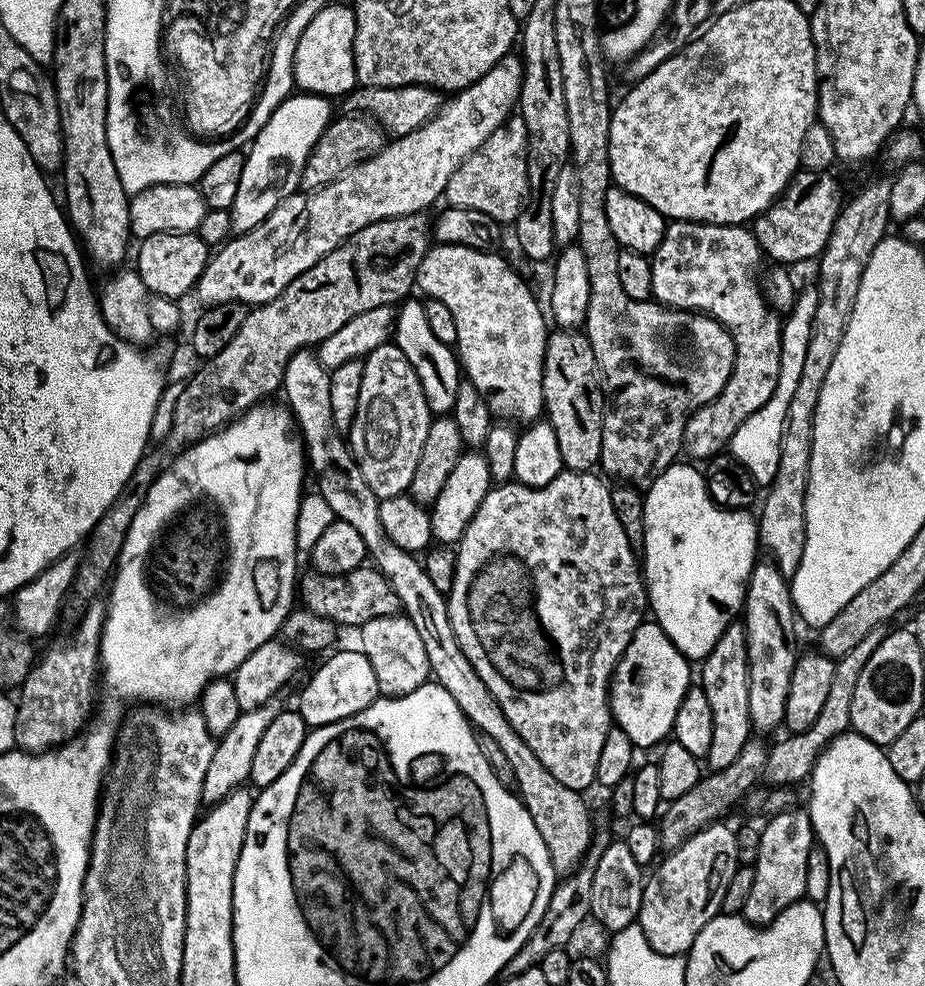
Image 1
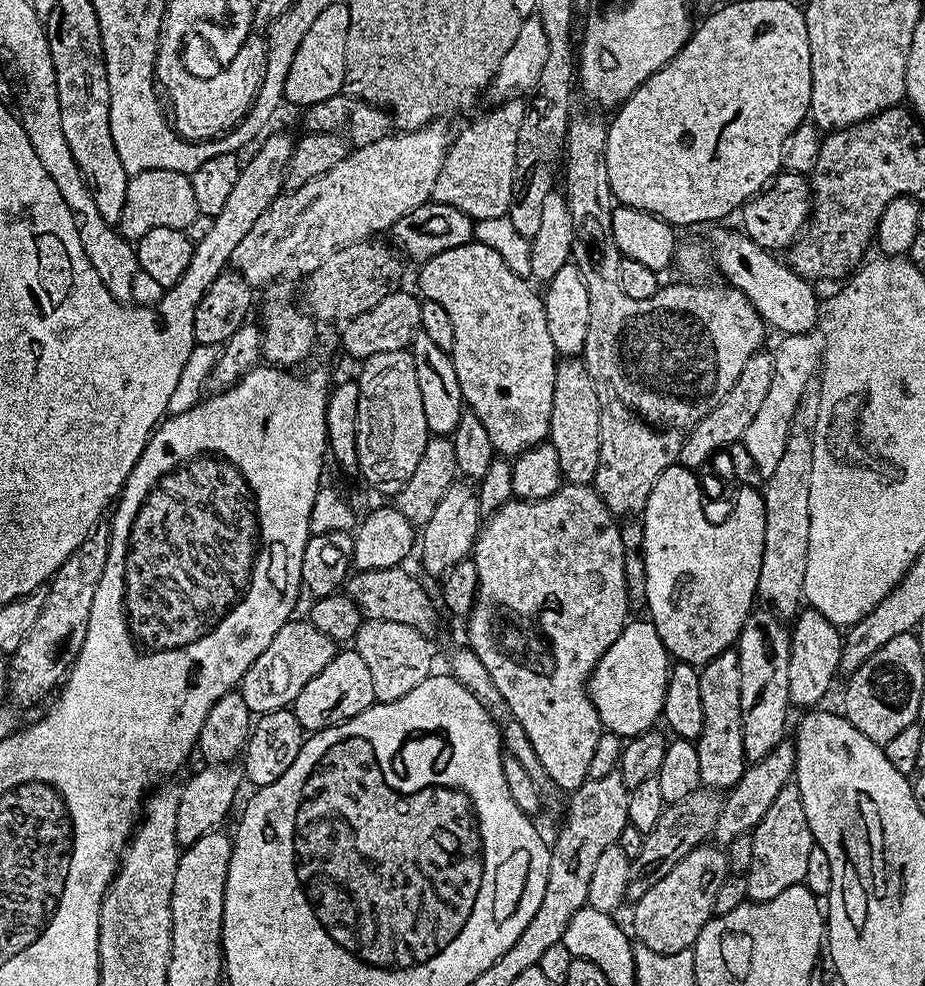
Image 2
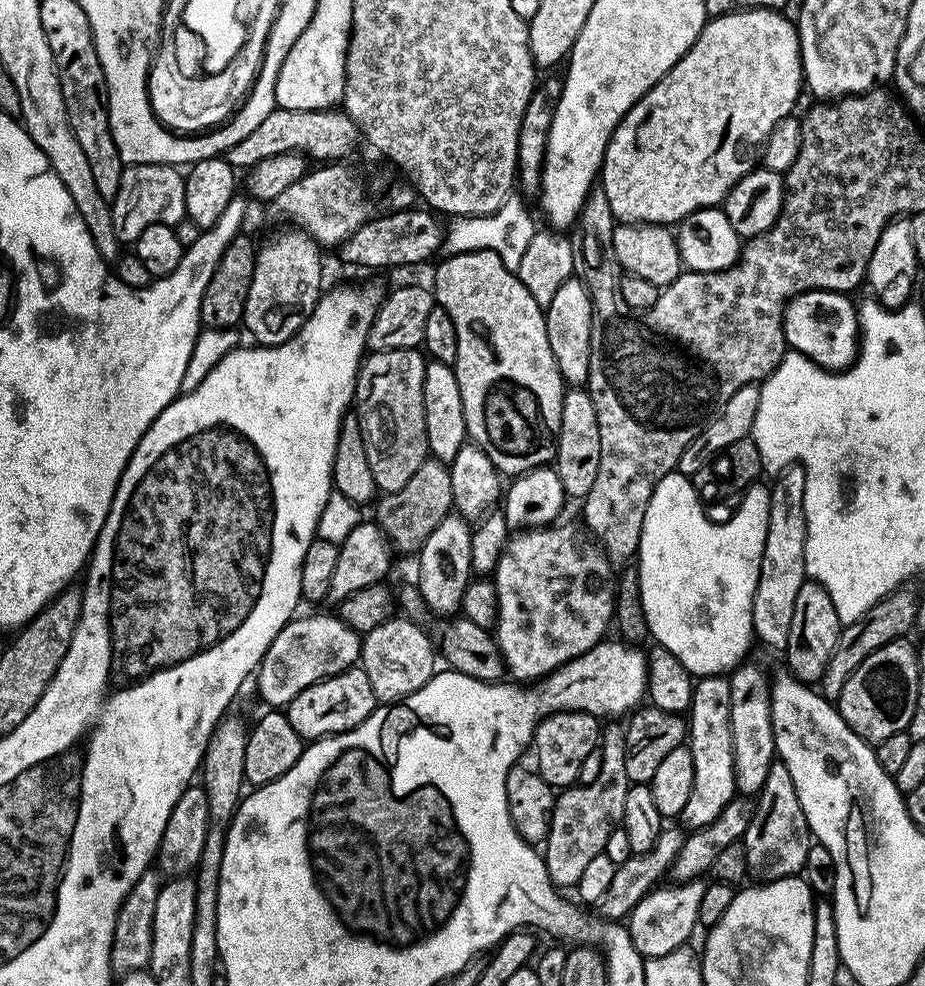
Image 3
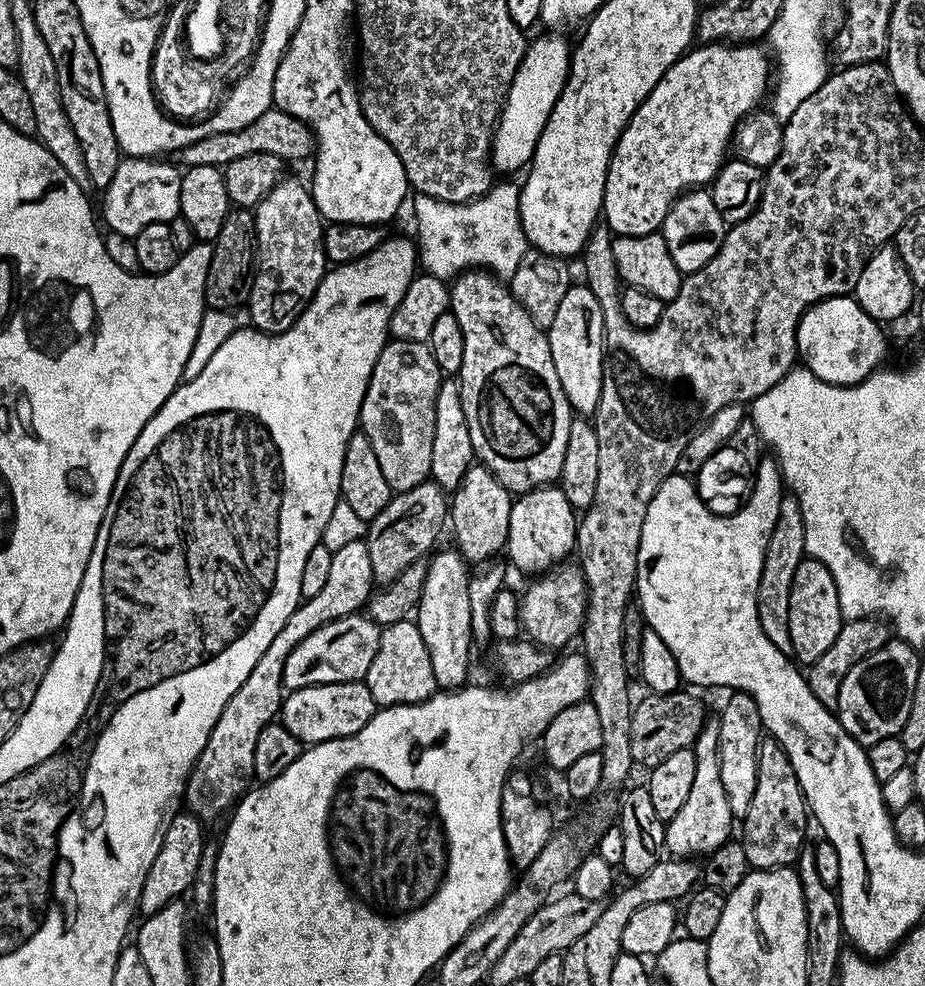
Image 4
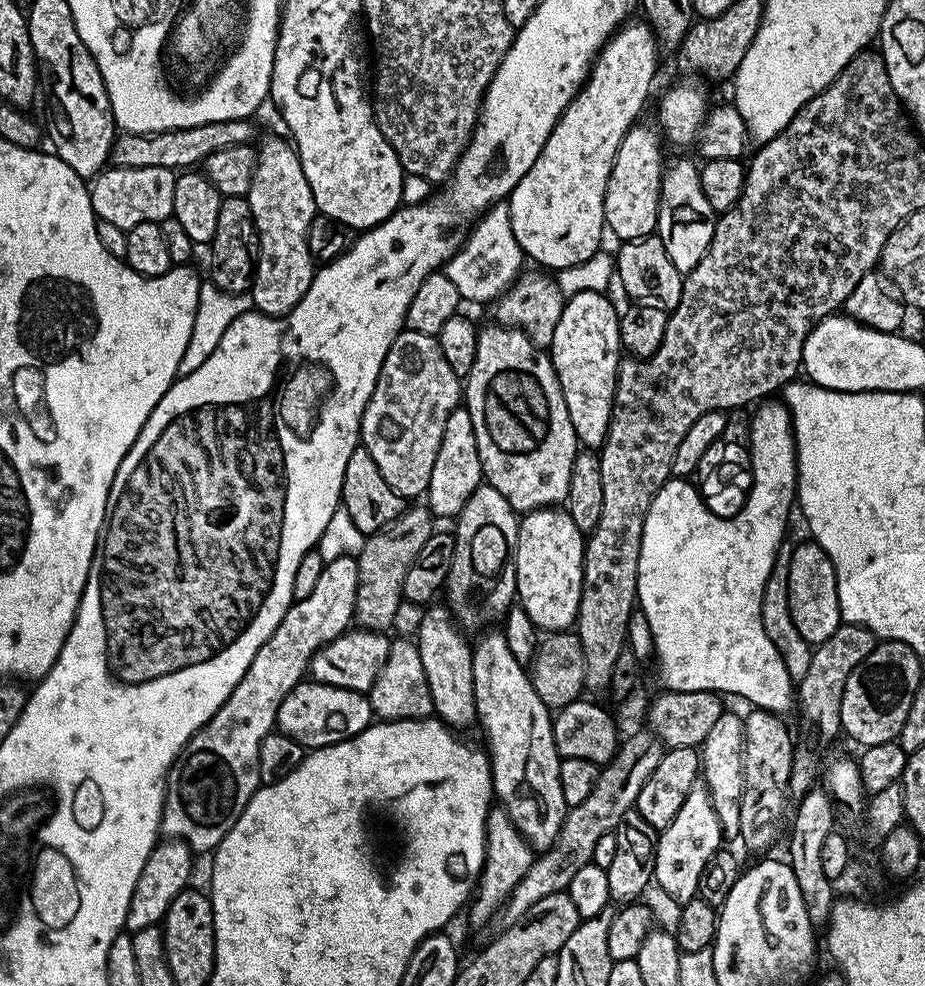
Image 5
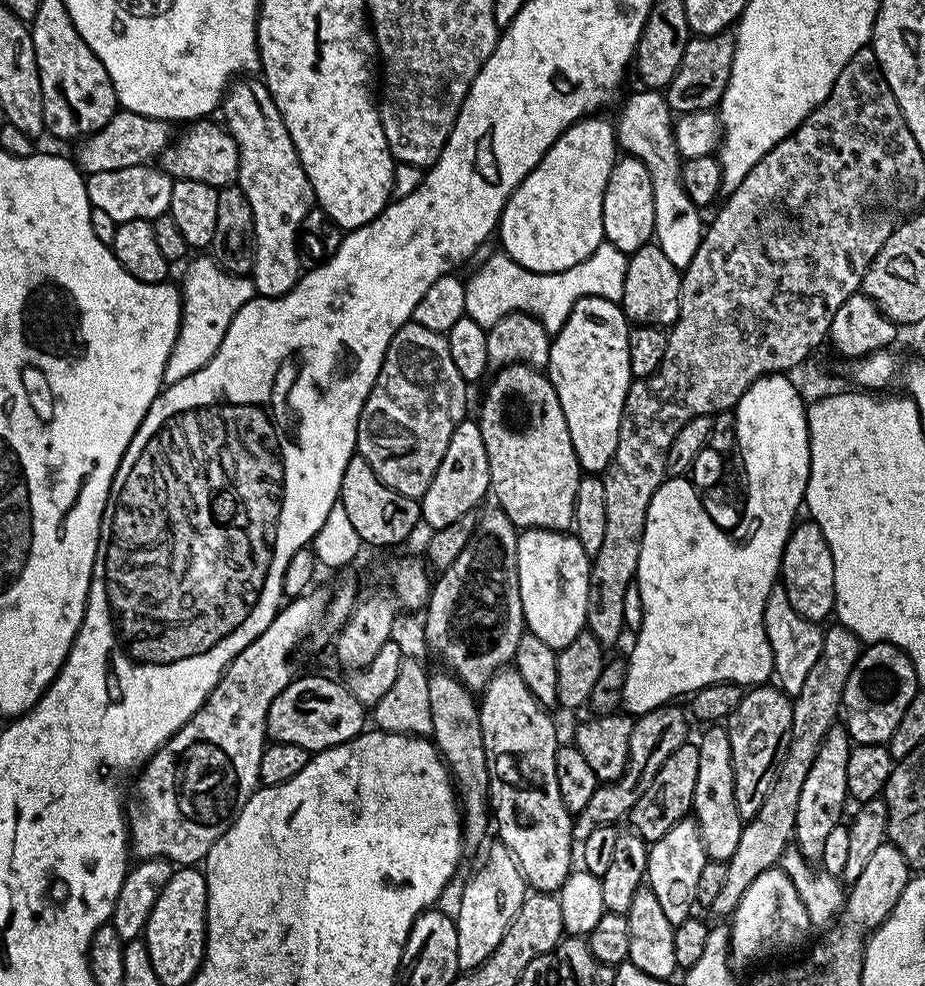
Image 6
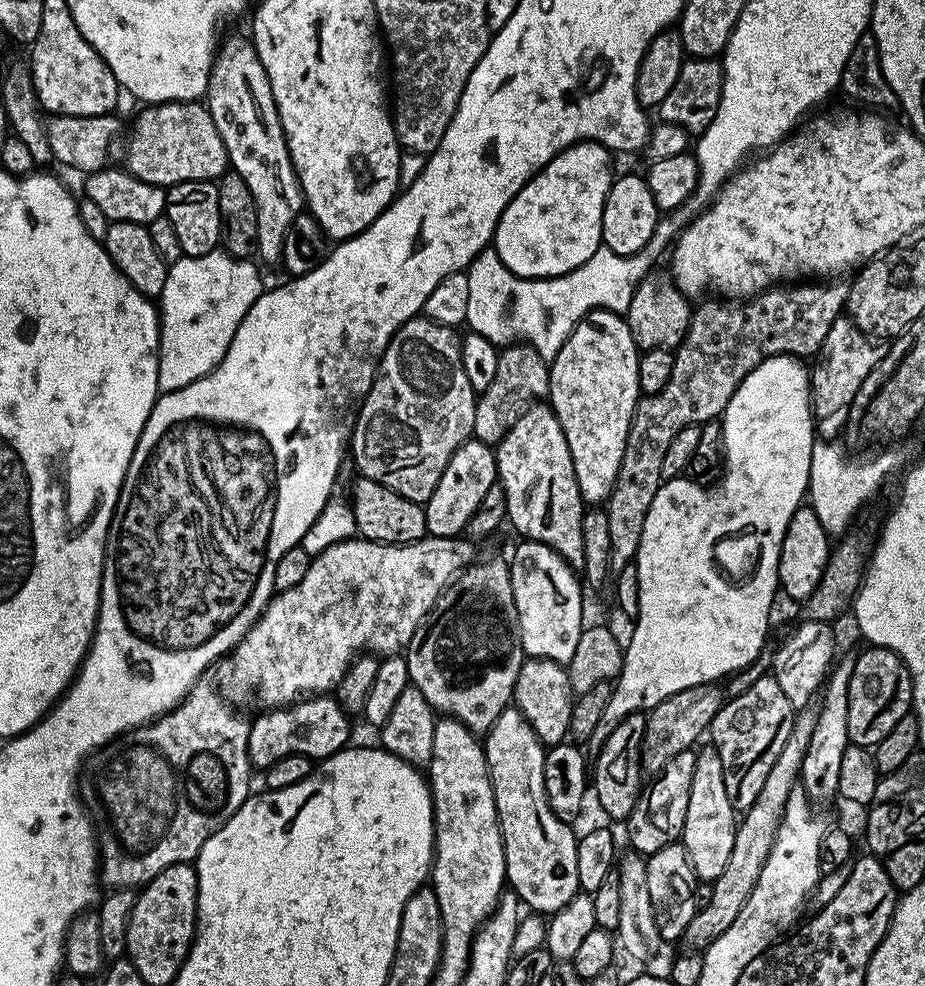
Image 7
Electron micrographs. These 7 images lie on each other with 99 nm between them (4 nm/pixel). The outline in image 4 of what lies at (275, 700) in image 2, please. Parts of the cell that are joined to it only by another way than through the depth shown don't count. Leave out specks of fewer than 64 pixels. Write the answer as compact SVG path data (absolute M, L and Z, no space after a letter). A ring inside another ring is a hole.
M353 614L323 624L318 630L306 634L306 638L290 650L284 667L284 688L363 681L370 670L370 662L374 662L374 654L378 654L381 631L381 625L375 624L367 614Z

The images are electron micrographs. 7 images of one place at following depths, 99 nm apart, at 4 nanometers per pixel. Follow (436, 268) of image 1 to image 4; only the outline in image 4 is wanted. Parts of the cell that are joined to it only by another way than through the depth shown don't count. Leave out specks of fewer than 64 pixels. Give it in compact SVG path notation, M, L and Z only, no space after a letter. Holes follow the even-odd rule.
M469 270L451 281L450 310L458 318L458 326L462 326L462 338L466 338L458 383L462 410L466 410L466 422L470 426L472 451L479 463L489 468L507 492L513 494L559 481L574 413L566 394L562 394L562 382L558 382L558 373L554 370L545 329L539 328L530 314L526 314L512 297L507 283L484 270Z

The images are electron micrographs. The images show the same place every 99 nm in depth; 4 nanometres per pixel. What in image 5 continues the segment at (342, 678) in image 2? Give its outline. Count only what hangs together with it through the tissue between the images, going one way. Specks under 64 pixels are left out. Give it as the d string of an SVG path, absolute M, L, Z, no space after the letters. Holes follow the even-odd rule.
M313 679L296 684L276 712L276 728L294 738L294 742L306 750L325 748L349 740L351 736L366 730L373 720L372 707L365 693L319 684Z

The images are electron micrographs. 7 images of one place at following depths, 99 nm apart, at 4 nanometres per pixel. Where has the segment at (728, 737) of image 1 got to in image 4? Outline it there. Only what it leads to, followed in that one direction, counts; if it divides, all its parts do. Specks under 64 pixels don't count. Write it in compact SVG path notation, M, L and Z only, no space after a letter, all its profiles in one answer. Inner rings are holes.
M709 719L691 747L694 754L694 782L682 810L678 810L678 814L674 814L674 818L667 821L664 829L664 846L673 857L707 857L733 835L731 832L734 817L730 802L726 802L726 789L722 787L722 766L718 758L719 729L719 719Z

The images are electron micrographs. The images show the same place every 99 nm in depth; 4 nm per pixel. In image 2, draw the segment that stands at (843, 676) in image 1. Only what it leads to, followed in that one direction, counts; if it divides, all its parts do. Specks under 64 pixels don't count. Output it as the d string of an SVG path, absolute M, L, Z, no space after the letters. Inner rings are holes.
M782 742L774 746L774 750L766 754L766 758L749 763L744 769L742 778L738 778L733 788L727 789L720 806L718 822L714 822L711 839L717 845L727 846L734 841L734 838L756 829L758 822L762 822L762 814L766 814L766 810L774 802L774 797L782 790L782 786L793 783L795 770L796 745L792 742Z

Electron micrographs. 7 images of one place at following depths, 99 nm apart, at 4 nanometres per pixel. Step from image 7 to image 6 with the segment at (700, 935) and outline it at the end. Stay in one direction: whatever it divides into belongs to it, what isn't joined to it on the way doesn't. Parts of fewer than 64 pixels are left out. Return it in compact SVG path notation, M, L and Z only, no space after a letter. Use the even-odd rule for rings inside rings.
M839 622L833 623L833 625L832 629L829 627L825 631L822 654L818 654L818 662L814 662L810 674L806 674L806 682L802 685L802 690L798 690L798 694L792 700L792 729L788 735L788 749L784 757L780 759L780 769L776 771L774 786L770 786L770 794L766 794L766 802L762 802L762 810L758 810L758 814L745 823L742 838L738 838L738 846L735 848L734 854L726 861L728 869L725 881L722 888L717 890L710 905L710 911L716 916L731 917L738 902L742 902L742 894L746 894L746 890L750 890L750 882L754 882L754 878L758 878L758 874L777 867L789 851L787 848L790 848L793 843L798 818L798 798L802 795L802 785L806 783L810 766L814 766L818 746L822 746L830 726L837 723L838 717L841 715L846 678L850 678L850 670L858 662L862 651L860 637L854 635L849 628Z

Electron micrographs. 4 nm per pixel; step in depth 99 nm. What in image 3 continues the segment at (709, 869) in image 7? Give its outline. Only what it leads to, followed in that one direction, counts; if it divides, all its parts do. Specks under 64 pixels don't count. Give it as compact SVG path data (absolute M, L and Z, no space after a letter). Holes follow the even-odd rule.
M745 662L735 669L730 676L730 730L734 738L734 782L739 795L755 797L770 774L770 766L777 759L772 729L772 689L769 673L764 673L756 664Z

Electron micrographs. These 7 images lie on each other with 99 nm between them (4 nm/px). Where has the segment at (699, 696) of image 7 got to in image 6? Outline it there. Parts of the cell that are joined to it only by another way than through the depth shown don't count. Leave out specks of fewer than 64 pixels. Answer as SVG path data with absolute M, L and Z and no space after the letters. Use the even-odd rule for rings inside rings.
M665 706L650 710L644 716L635 717L630 734L630 750L628 751L628 761L624 767L624 773L618 780L601 783L595 790L590 803L583 810L575 813L572 822L572 839L576 842L582 842L590 838L593 830L598 830L607 824L615 825L616 820L623 821L634 802L642 798L642 793L646 791L646 786L654 782L654 774L662 770L662 762L678 750L678 746L689 743L688 720L690 716L687 711L676 706Z

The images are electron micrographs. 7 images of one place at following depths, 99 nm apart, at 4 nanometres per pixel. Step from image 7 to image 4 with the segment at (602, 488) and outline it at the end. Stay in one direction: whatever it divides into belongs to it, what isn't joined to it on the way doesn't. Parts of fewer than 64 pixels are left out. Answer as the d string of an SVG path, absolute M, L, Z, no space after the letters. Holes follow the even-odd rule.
M587 286L569 288L566 298L562 298L554 322L546 330L550 354L554 358L554 370L558 373L558 382L562 382L562 394L566 394L568 405L573 413L588 418L595 413L598 398L602 394L602 374L604 373L604 308L598 306L598 298Z

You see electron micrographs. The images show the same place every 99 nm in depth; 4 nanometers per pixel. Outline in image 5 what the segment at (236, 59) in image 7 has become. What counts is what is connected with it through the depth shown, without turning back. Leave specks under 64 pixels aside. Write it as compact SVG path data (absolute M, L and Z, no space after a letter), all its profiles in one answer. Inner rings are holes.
M272 136L264 145L259 145L256 170L246 197L260 239L256 274L250 289L252 303L255 311L277 318L287 317L288 312L302 302L306 290L310 290L314 261L308 252L308 231L310 222L318 214L300 155L287 139L284 140Z

